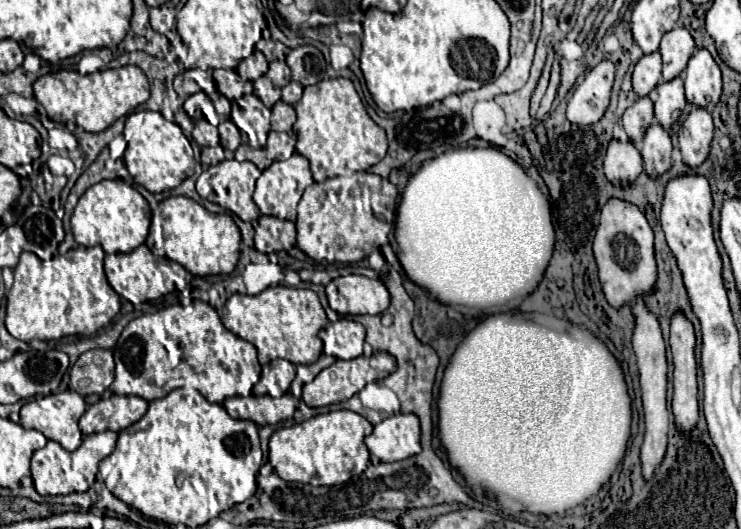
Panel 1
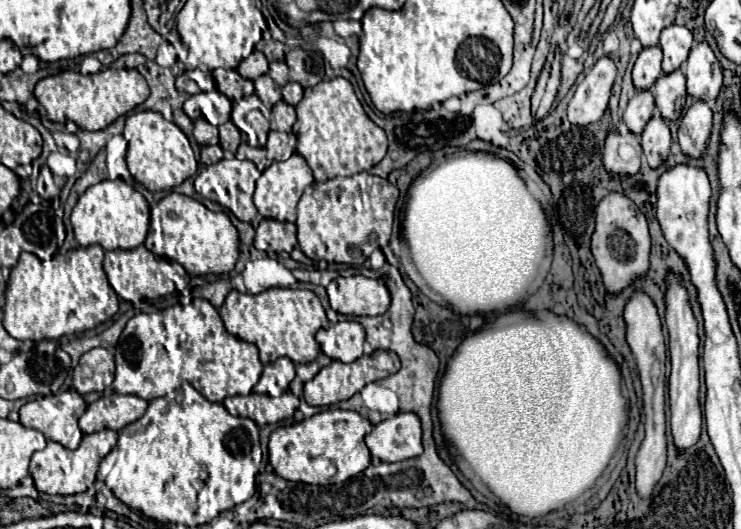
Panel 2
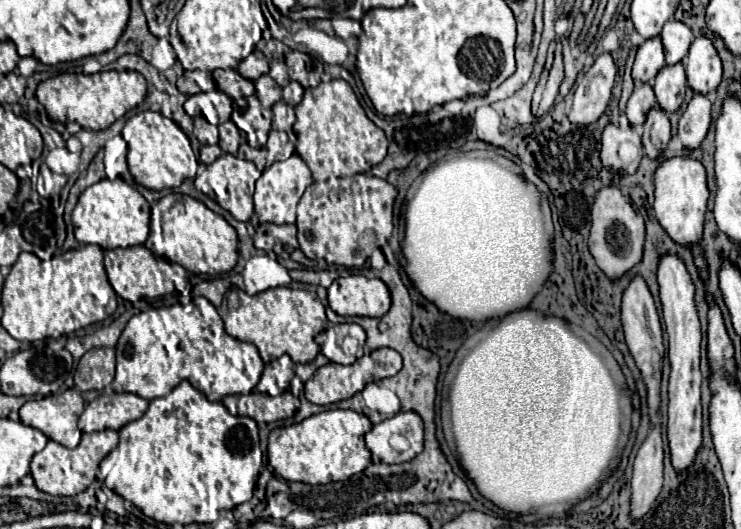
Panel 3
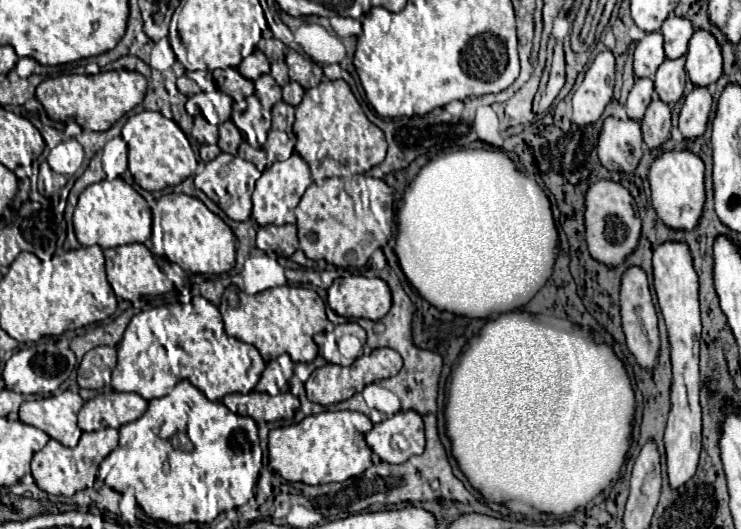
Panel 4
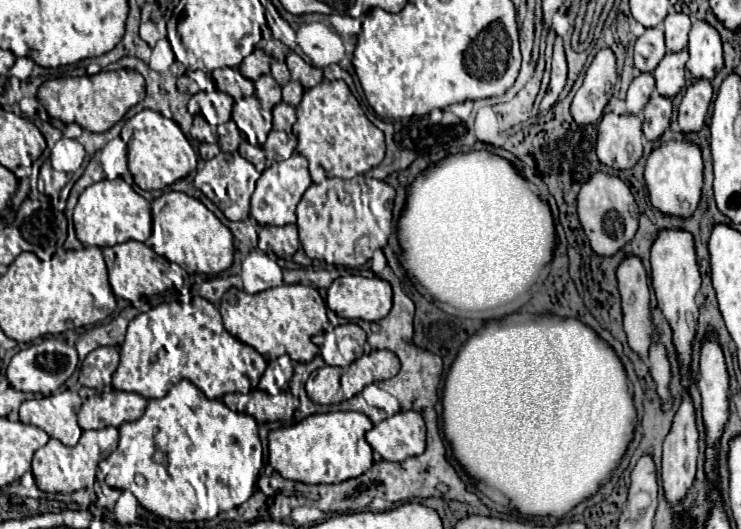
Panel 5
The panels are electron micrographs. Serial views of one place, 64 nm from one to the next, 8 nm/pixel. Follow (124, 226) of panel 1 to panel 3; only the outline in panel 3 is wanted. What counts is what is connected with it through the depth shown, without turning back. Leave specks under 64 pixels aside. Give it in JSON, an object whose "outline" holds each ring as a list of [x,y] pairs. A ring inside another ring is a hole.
{"outline":[[[100,180],[86,188],[82,196],[78,198],[78,204],[72,212],[72,224],[74,224],[74,235],[80,244],[98,244],[100,248],[128,248],[144,244],[150,232],[150,204],[146,198],[126,184],[124,180]]]}

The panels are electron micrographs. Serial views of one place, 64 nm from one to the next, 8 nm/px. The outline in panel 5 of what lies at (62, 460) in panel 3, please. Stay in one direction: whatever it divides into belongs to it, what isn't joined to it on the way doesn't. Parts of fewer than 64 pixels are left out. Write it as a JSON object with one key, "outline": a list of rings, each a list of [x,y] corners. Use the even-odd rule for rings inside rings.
{"outline":[[[108,427],[101,430],[83,431],[74,448],[64,446],[60,440],[50,438],[46,446],[42,446],[31,463],[31,471],[36,478],[36,484],[44,492],[60,492],[60,494],[72,494],[82,488],[92,488],[98,462],[110,456],[118,446],[118,430],[115,427]]]}

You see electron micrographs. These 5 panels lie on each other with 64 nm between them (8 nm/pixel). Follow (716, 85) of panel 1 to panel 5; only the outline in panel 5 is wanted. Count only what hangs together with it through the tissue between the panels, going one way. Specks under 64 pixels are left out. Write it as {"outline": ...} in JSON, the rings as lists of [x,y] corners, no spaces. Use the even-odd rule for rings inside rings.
{"outline":[[[696,20],[690,30],[690,42],[688,42],[690,58],[686,62],[686,68],[690,74],[698,78],[712,80],[724,66],[722,60],[722,40],[710,24]]]}

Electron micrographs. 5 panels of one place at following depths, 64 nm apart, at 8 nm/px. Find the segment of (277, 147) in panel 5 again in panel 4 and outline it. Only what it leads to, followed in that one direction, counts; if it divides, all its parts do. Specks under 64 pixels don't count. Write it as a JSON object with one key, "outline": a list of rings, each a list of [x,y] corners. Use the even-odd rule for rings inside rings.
{"outline":[[[271,130],[263,146],[267,156],[267,165],[270,166],[275,161],[287,160],[295,151],[295,143],[295,138],[289,137],[286,132]]]}

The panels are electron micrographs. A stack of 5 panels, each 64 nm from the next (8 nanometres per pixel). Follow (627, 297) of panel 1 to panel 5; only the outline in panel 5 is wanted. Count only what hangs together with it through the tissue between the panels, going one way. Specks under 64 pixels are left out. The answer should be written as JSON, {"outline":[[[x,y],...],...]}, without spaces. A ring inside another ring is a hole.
{"outline":[[[604,172],[594,174],[578,194],[580,224],[590,240],[590,248],[598,256],[614,256],[622,250],[638,230],[638,204],[634,202],[630,188],[618,178]]]}

